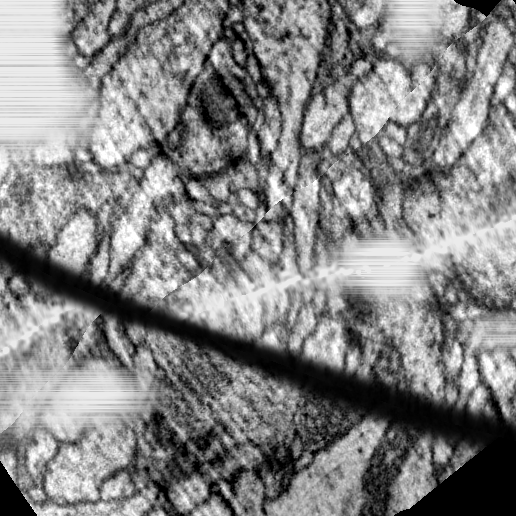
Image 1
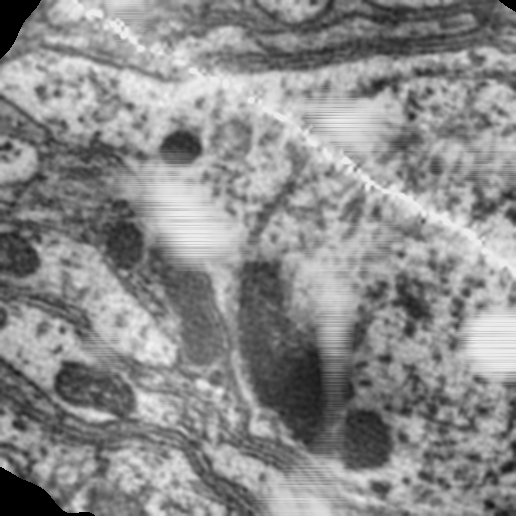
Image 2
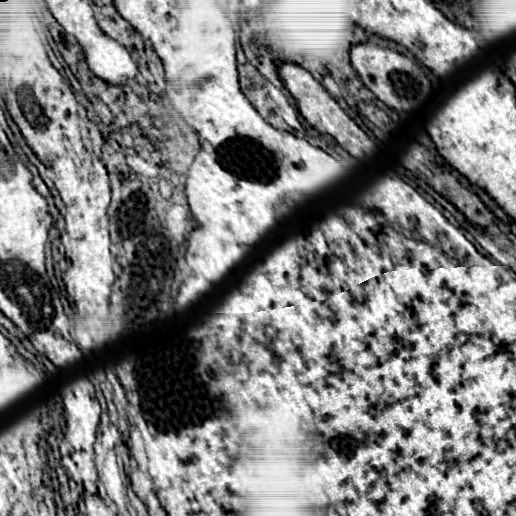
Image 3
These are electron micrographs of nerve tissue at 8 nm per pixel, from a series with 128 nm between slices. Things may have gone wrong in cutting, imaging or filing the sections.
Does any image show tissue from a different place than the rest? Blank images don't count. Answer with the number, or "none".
1

